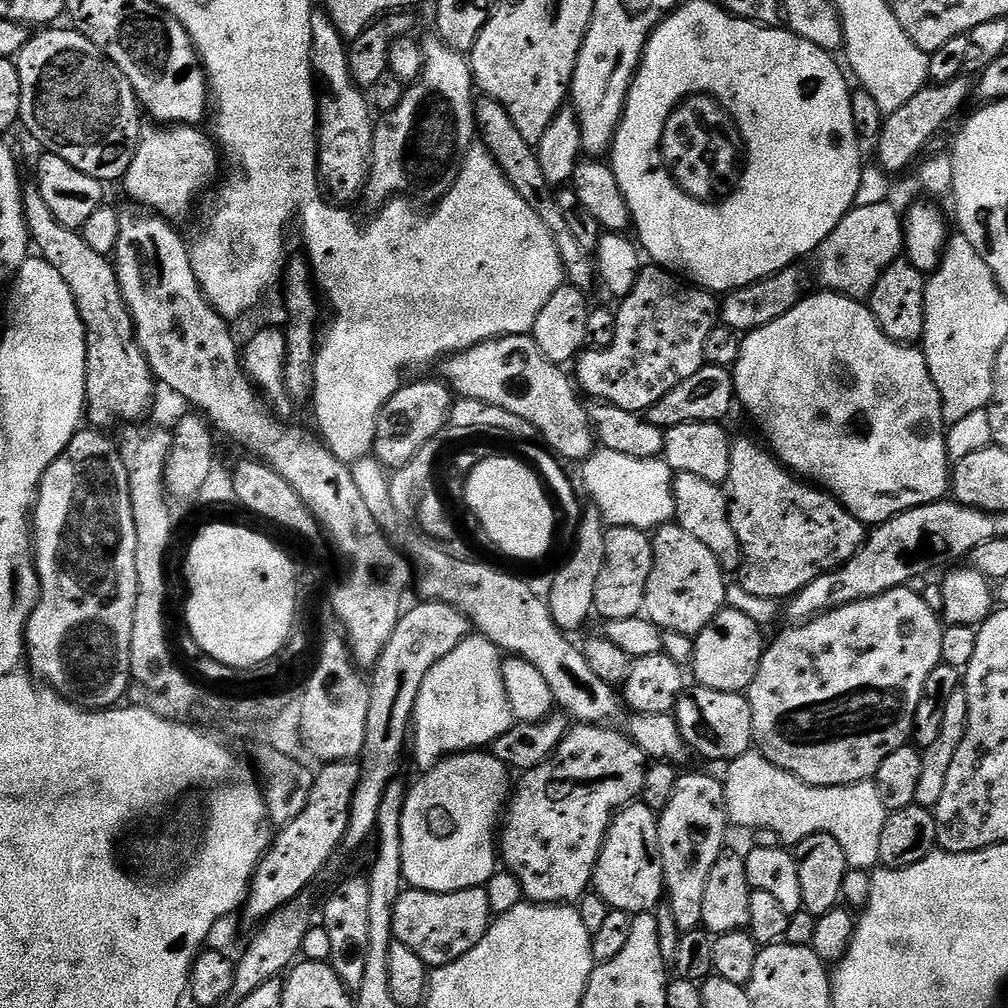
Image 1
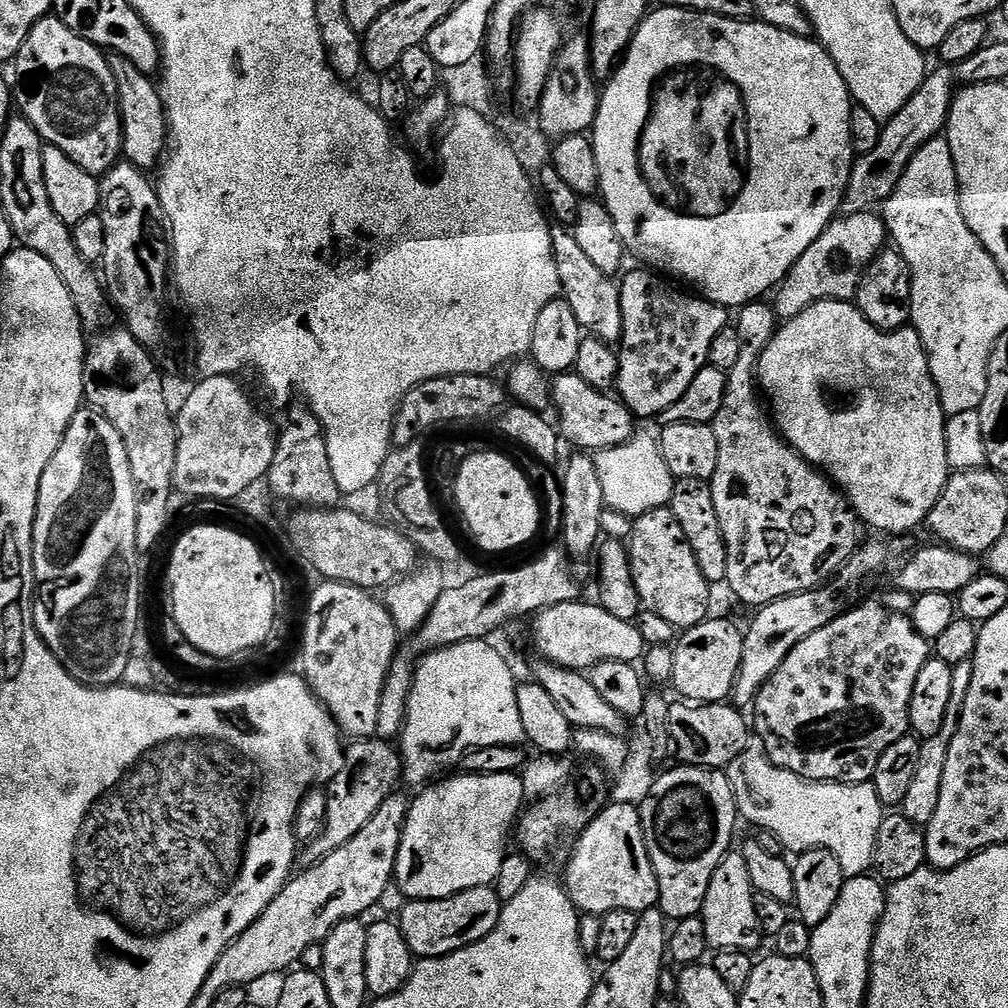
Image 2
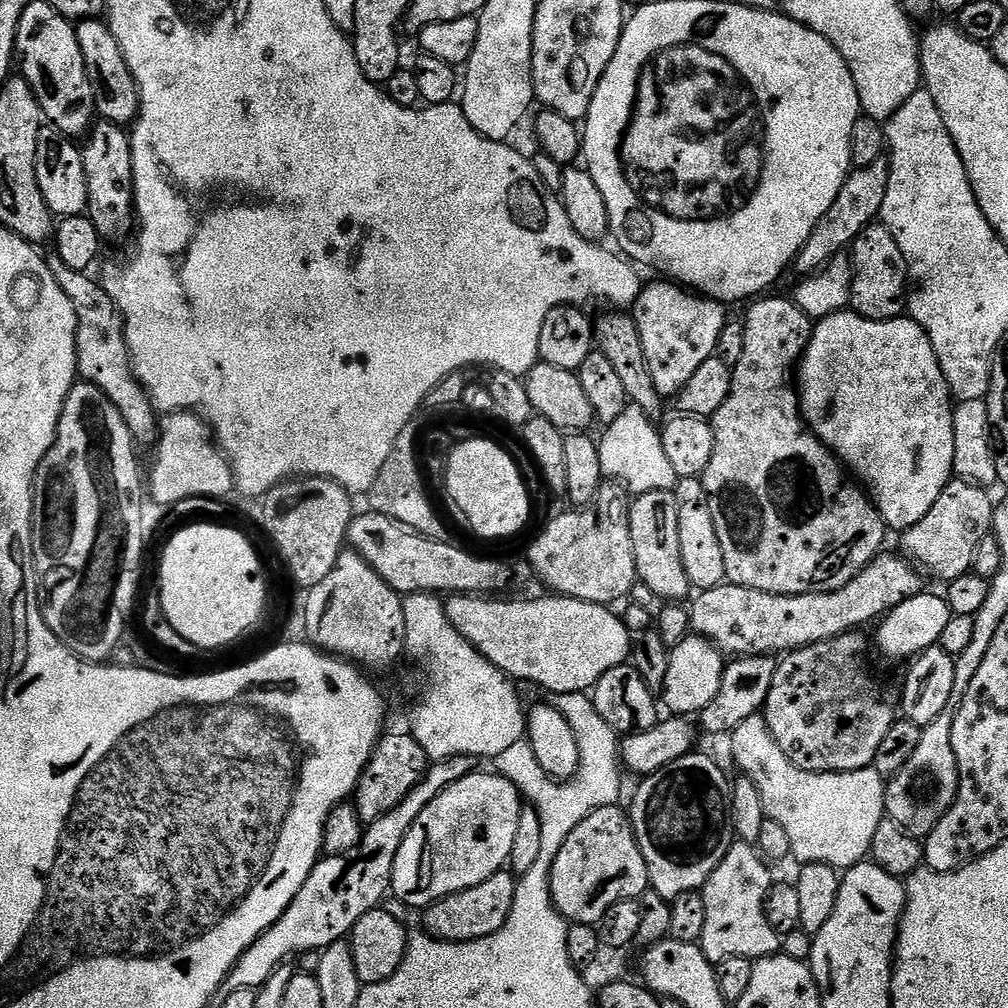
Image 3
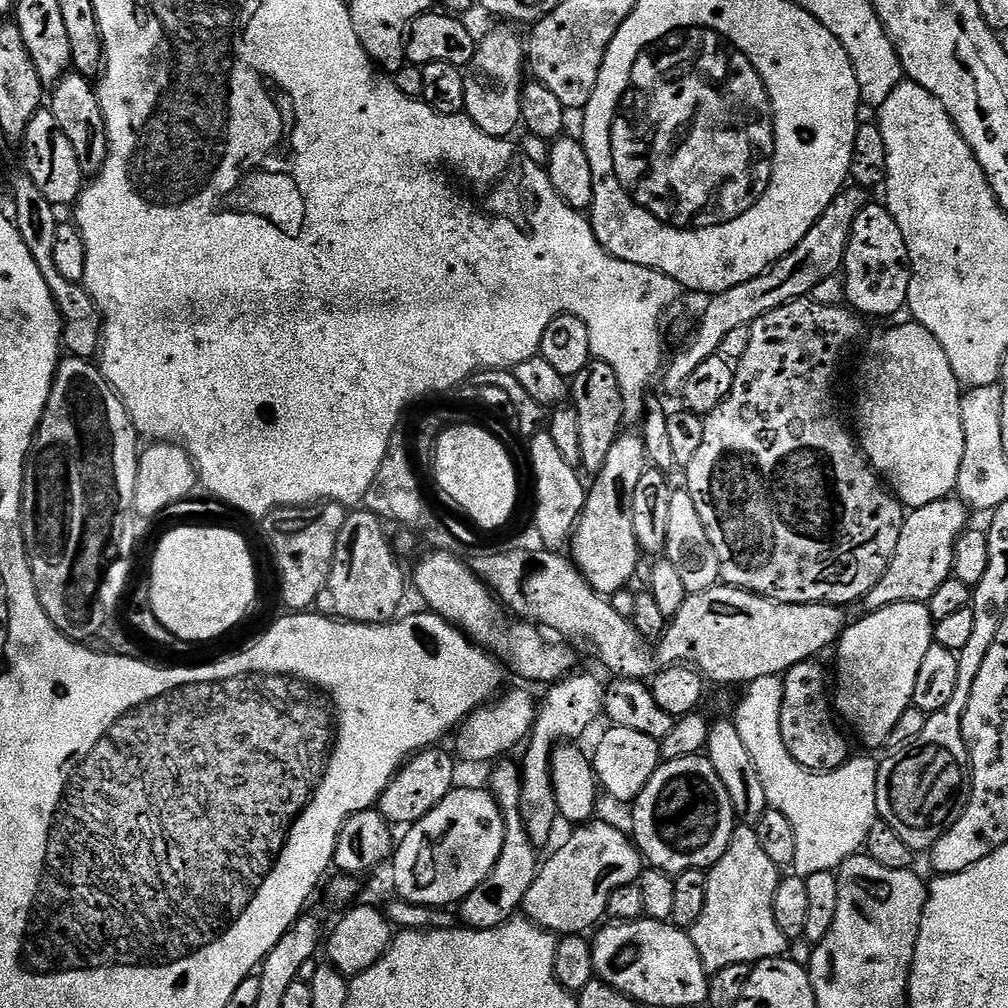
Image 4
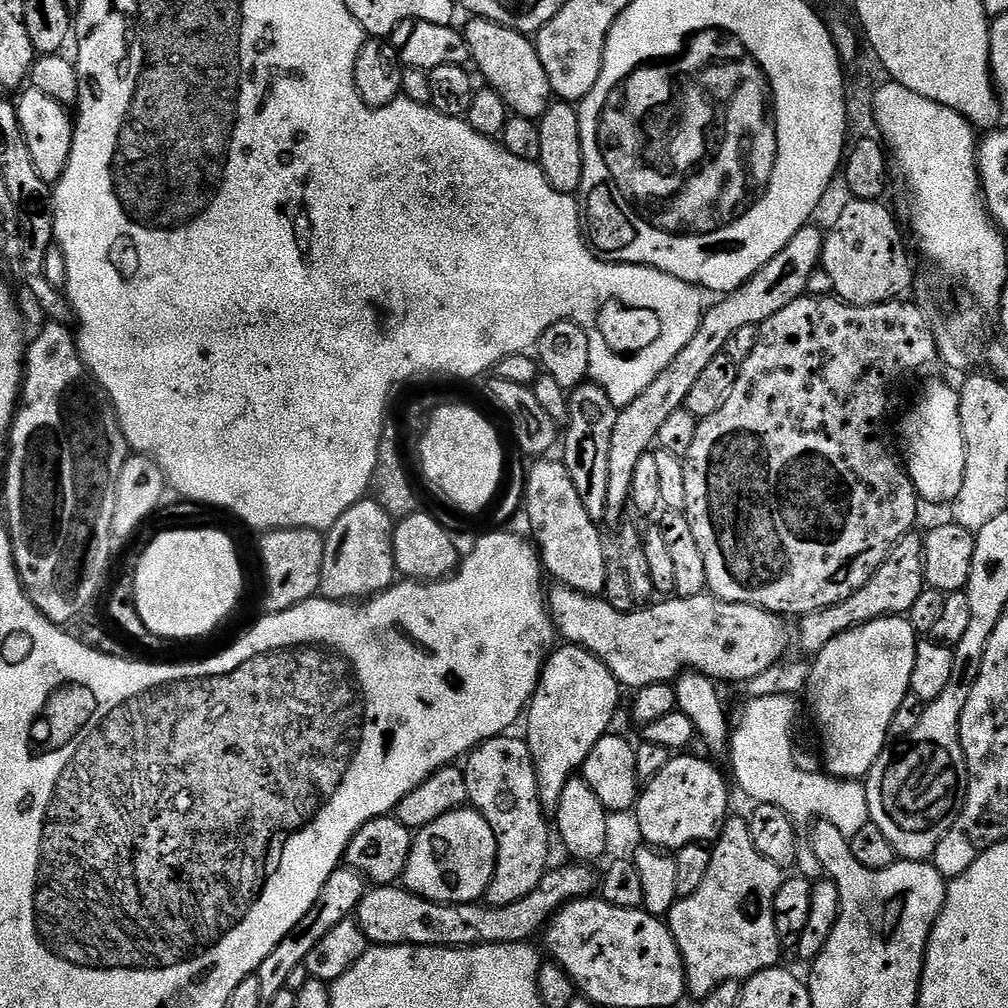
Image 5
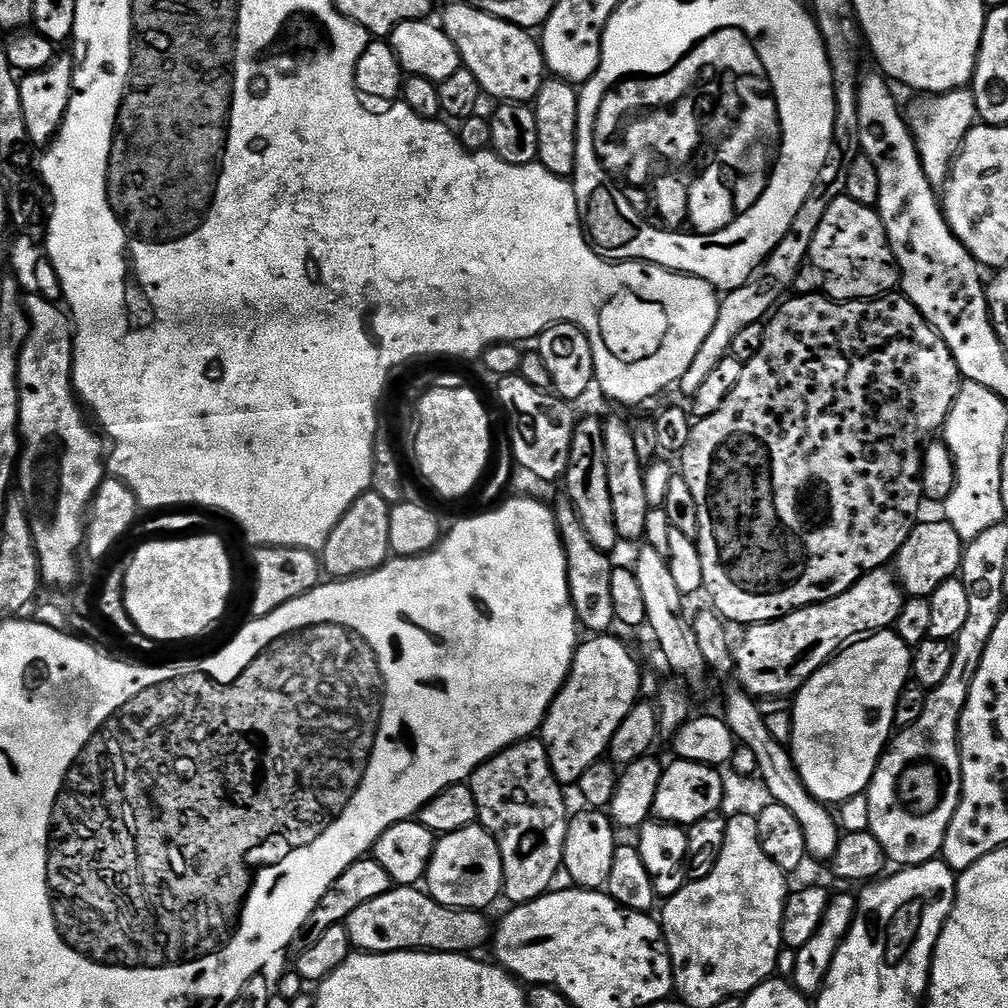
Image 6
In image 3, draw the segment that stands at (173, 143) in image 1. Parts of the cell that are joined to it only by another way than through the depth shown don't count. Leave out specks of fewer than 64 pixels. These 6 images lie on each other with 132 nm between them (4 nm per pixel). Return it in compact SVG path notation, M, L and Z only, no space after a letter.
M89 18L79 21L75 30L84 69L88 71L88 79L91 80L94 89L95 111L111 124L131 125L140 110L140 96L136 93L132 72L126 66L111 28L103 19Z

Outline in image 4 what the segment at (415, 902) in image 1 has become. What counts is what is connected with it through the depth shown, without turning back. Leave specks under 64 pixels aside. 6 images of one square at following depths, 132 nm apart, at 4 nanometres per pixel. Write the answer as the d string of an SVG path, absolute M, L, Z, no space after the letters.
M504 758L492 769L487 787L492 797L498 802L501 812L504 813L504 845L502 854L494 866L494 870L484 879L475 890L461 900L458 911L465 925L478 930L490 930L497 928L500 924L507 924L521 911L526 890L534 882L538 871L538 859L536 860L537 845L530 842L526 834L526 826L522 822L520 813L520 799L522 798L522 782L520 781L521 769L516 768L510 762L511 759Z

